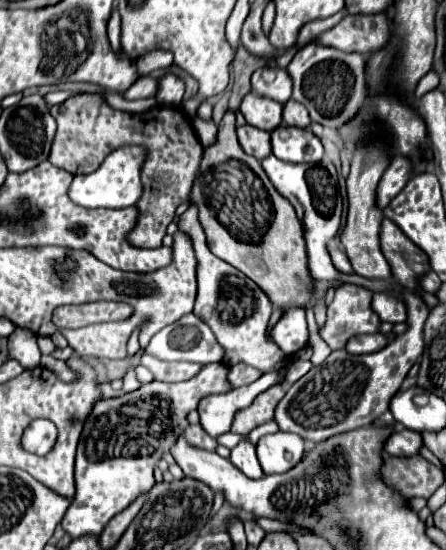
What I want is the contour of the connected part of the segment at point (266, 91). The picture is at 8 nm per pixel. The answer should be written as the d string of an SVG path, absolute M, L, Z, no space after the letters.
M277 69L275 81L265 83L261 79L261 71L255 71L251 77L251 89L261 97L269 97L269 99L285 105L291 99L291 77L285 69Z

